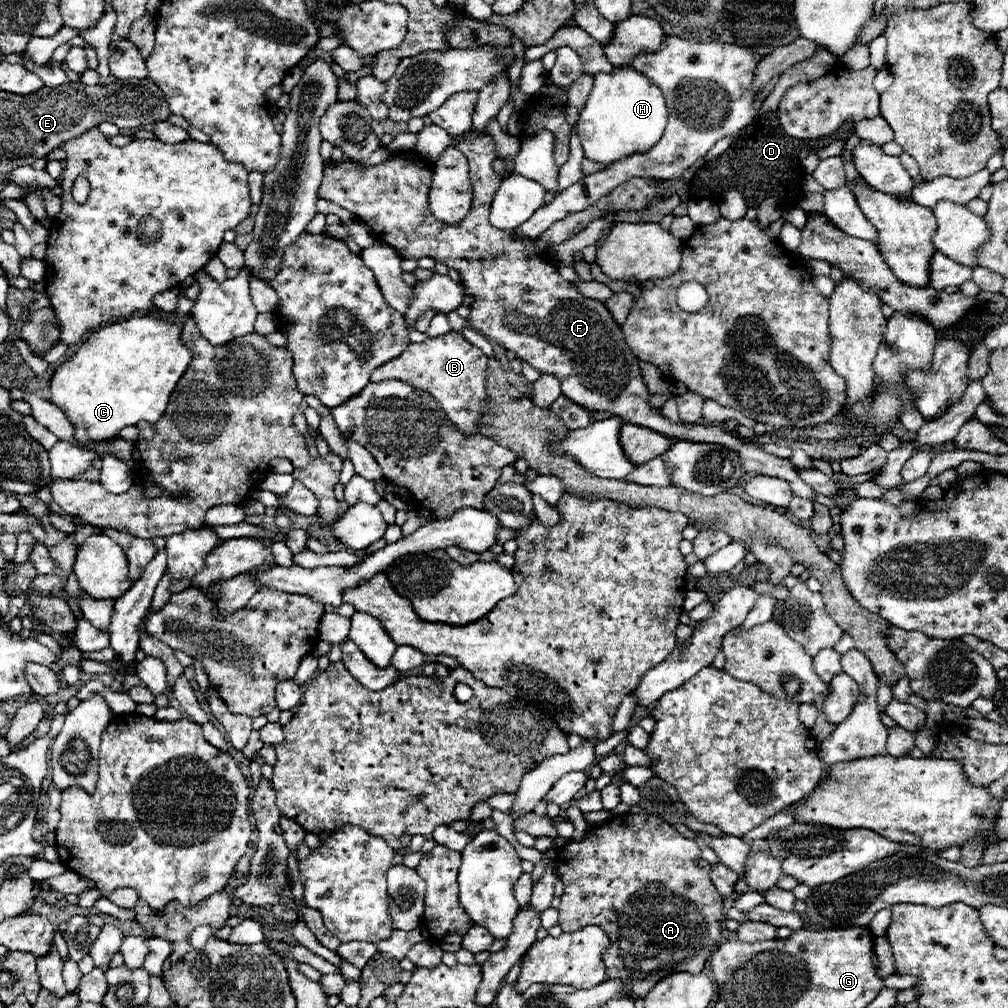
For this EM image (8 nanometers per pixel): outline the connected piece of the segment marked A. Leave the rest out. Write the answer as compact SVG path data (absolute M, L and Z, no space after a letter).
M628 812L614 816L606 824L594 826L580 842L570 840L558 848L554 868L564 882L558 908L562 930L576 932L588 924L600 926L612 942L604 956L608 978L626 980L638 992L638 998L674 972L702 972L708 956L716 950L722 932L720 922L724 920L724 900L710 880L710 864L702 858L698 844L684 838L668 822L650 814Z

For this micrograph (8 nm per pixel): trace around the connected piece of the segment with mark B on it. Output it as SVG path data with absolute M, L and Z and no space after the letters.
M448 332L444 336L428 338L422 344L408 344L402 356L382 364L372 372L370 382L382 380L404 380L428 394L432 394L444 408L448 418L466 434L476 432L478 416L488 410L486 396L486 370L488 357L480 348L470 344L462 334Z

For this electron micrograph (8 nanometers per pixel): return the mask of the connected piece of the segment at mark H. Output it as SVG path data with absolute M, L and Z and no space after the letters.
M616 68L612 74L598 74L586 106L578 118L578 136L584 156L596 164L610 166L632 154L648 152L660 138L668 122L664 94L656 84L644 80L634 68Z

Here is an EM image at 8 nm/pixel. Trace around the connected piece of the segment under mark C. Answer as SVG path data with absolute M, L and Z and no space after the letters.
M152 314L108 324L94 330L76 354L54 370L54 376L50 378L50 402L56 404L74 424L74 440L80 446L114 438L124 426L132 426L140 420L154 424L164 414L168 398L192 358L192 352L180 342L180 332L180 326Z

